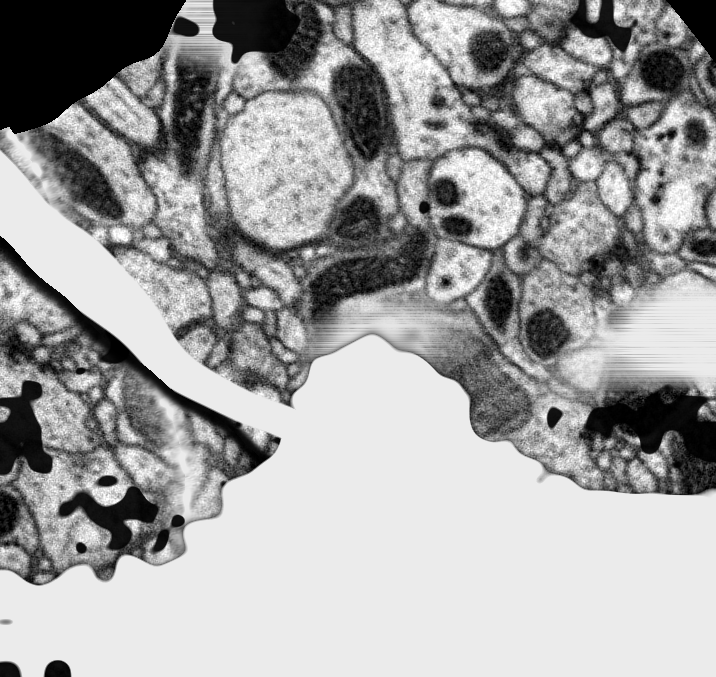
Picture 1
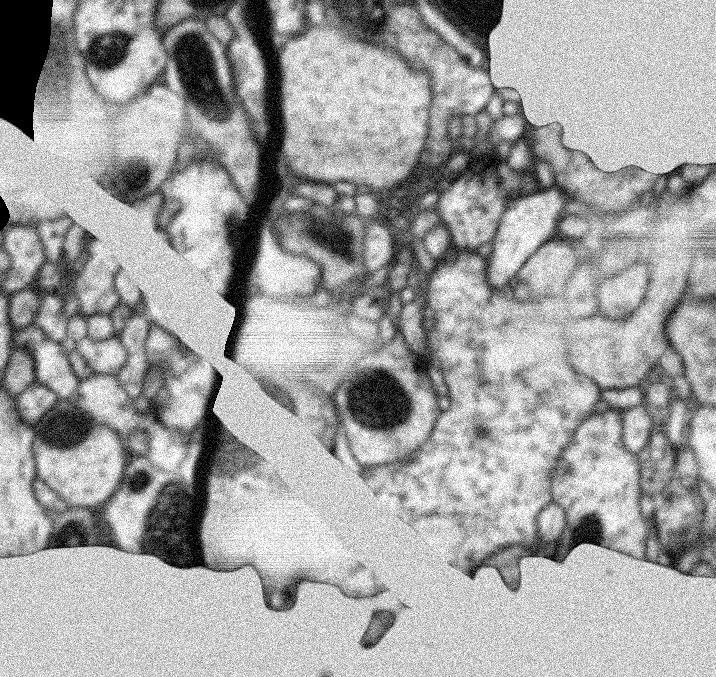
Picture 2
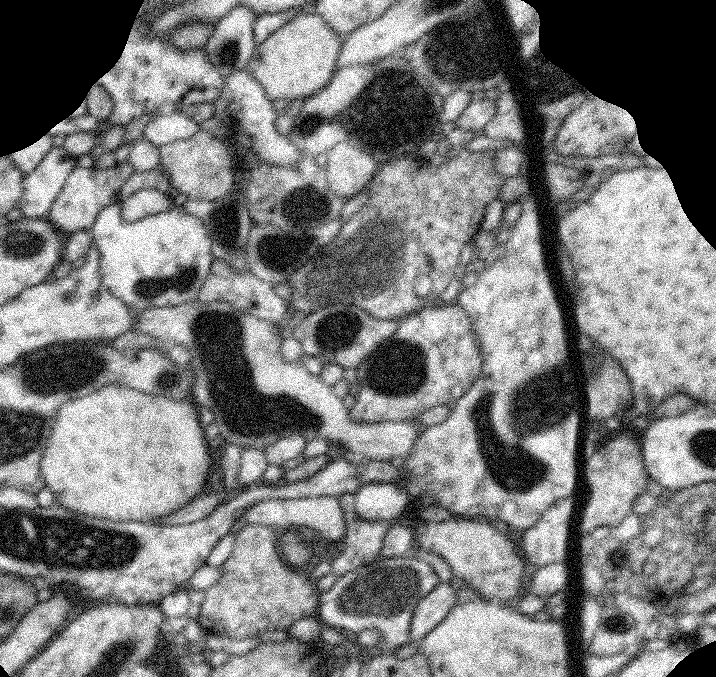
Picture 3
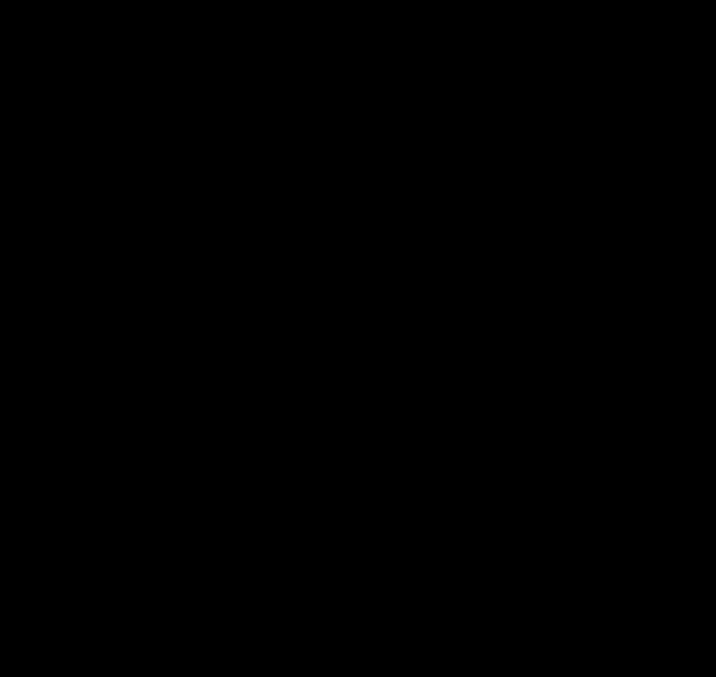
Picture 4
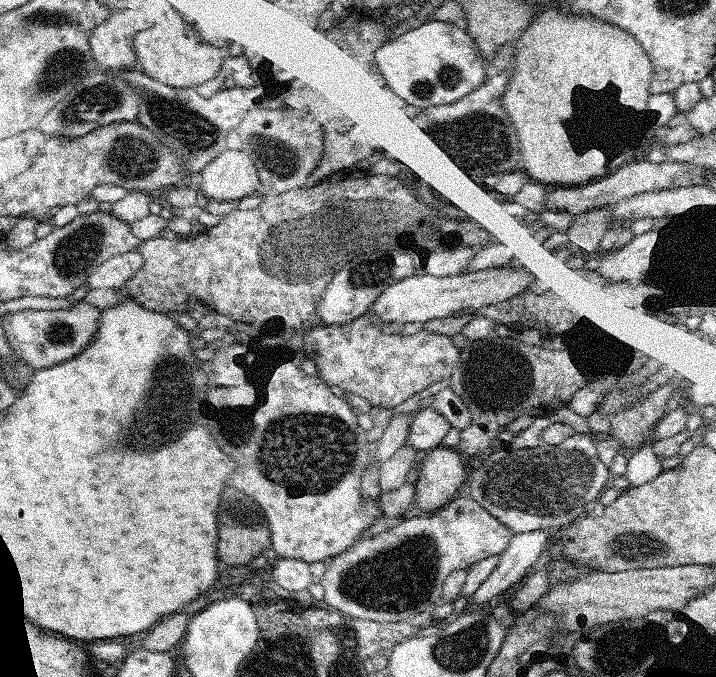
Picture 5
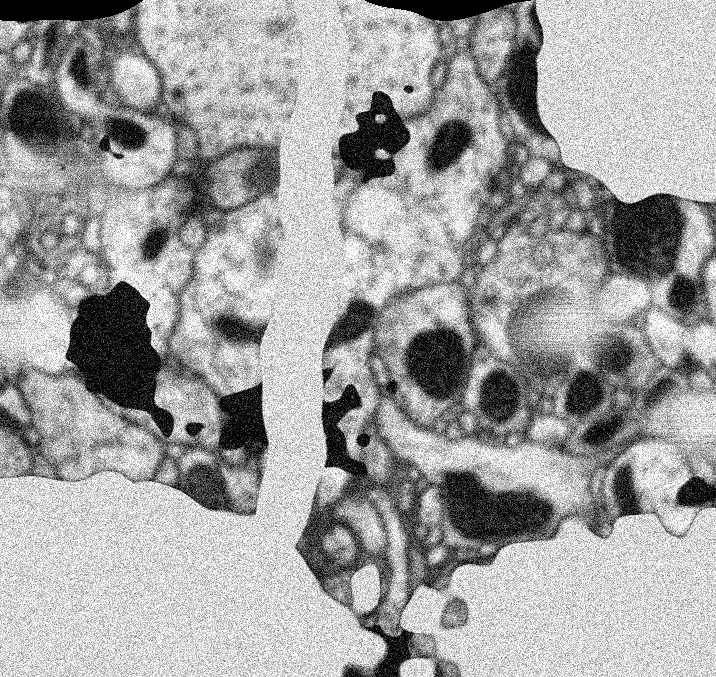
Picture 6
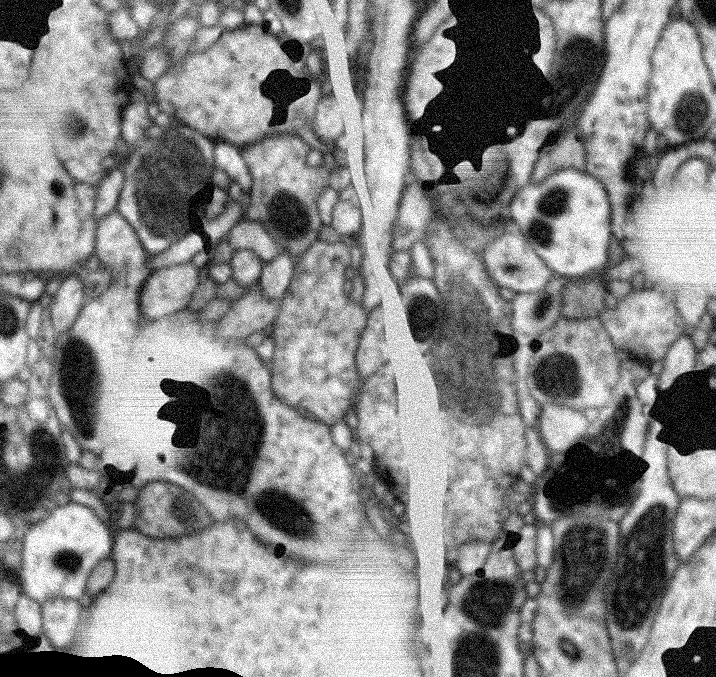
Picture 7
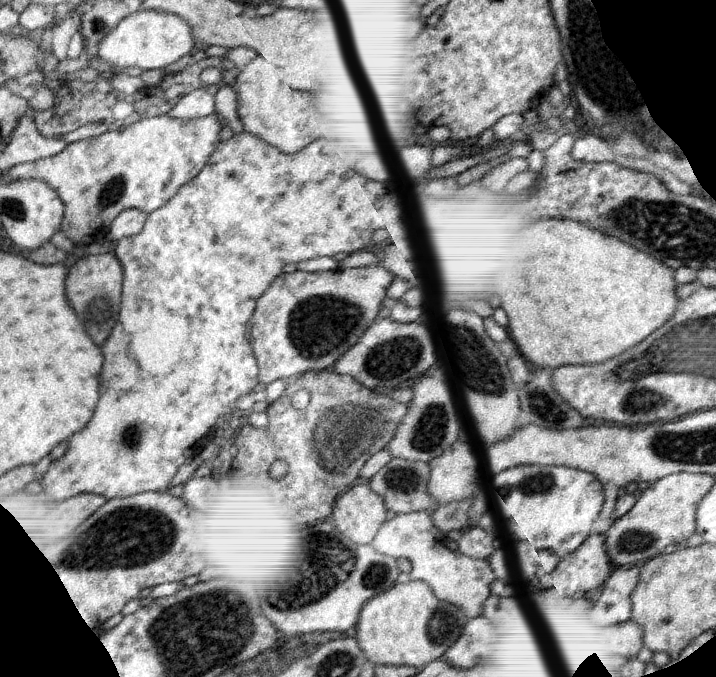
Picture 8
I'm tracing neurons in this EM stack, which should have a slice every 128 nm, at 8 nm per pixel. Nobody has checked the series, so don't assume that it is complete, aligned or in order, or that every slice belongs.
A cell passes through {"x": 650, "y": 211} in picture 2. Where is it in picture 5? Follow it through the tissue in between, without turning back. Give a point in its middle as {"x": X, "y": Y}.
{"x": 545, "y": 488}

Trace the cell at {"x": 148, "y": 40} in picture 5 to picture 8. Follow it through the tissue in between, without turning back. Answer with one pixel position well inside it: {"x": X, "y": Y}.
{"x": 405, "y": 623}

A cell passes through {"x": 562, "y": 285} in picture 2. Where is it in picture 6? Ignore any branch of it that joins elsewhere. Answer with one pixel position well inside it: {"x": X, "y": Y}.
{"x": 242, "y": 489}

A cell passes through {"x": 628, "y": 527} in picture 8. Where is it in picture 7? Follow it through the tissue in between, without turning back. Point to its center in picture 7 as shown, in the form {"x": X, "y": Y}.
{"x": 681, "y": 100}

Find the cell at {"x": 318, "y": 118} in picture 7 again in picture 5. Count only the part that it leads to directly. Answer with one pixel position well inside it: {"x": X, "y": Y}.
{"x": 584, "y": 235}

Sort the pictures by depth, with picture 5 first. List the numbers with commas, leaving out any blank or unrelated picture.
5, 7, 1, 3, 6, 8, 2

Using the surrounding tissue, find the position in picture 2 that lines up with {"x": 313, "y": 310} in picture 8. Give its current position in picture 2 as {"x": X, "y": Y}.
{"x": 400, "y": 398}

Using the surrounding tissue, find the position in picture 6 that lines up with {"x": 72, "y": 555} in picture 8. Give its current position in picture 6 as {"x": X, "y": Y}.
{"x": 525, "y": 41}

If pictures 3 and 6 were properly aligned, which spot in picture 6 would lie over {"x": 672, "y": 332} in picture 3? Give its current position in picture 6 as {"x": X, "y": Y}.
{"x": 240, "y": 89}

